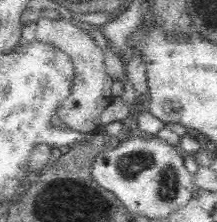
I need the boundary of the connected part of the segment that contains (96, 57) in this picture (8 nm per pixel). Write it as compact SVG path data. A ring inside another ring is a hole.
M40 18L35 23L23 27L19 43L24 46L34 41L54 44L58 50L64 51L72 58L75 67L72 89L70 95L60 104L60 109L56 111L58 118L68 128L82 133L92 133L101 129L102 113L114 98L110 90L113 80L106 72L104 51L98 47L89 33L84 32L75 23L63 19Z

